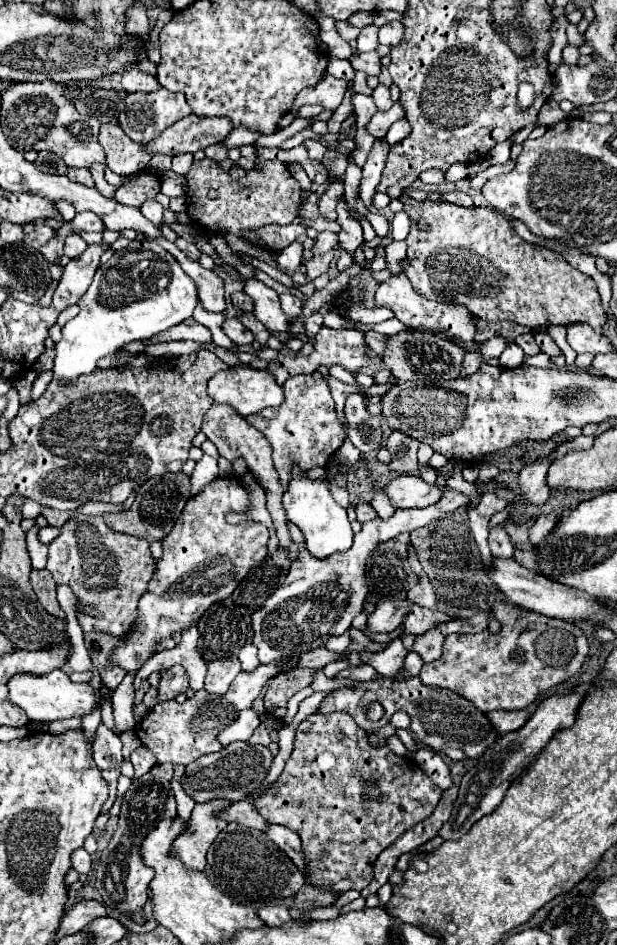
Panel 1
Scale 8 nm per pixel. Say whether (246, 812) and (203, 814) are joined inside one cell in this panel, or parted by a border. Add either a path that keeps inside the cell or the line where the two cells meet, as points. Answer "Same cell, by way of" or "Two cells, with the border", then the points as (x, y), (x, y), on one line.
Two cells, with the border (219, 815), (223, 810), (229, 808), (231, 804)

